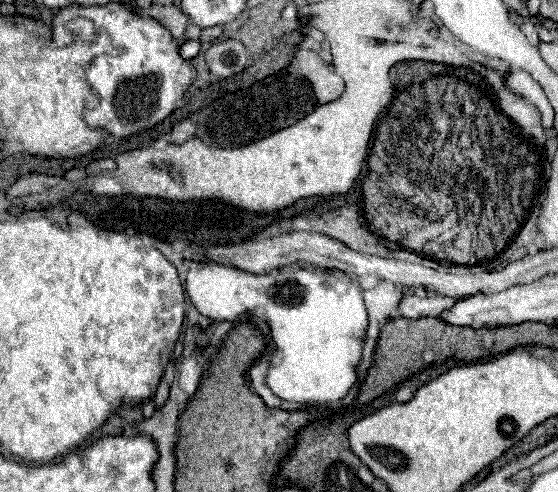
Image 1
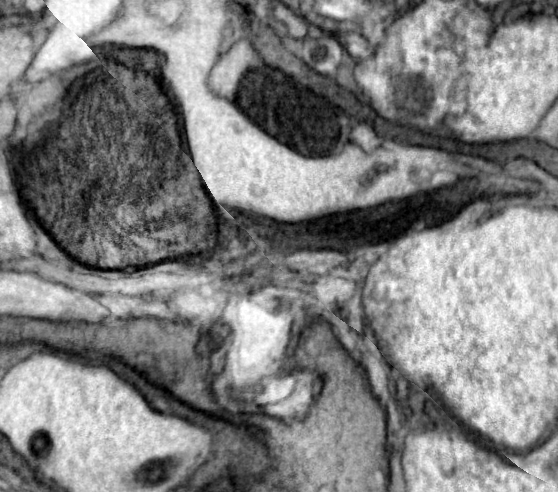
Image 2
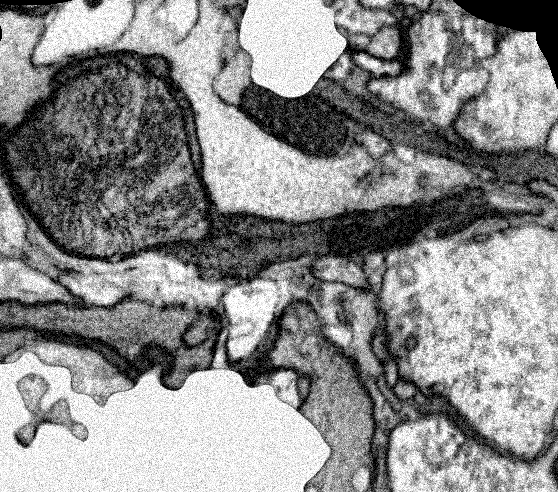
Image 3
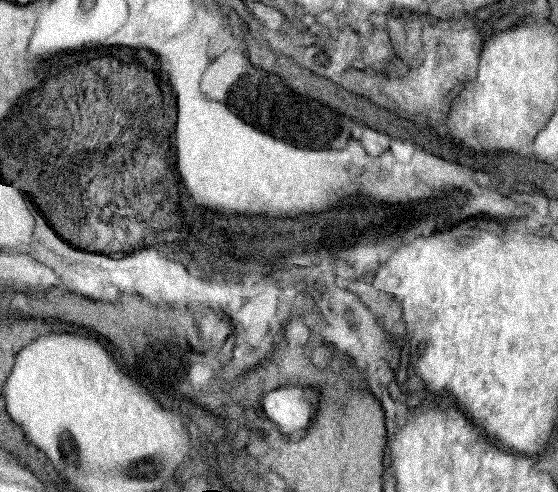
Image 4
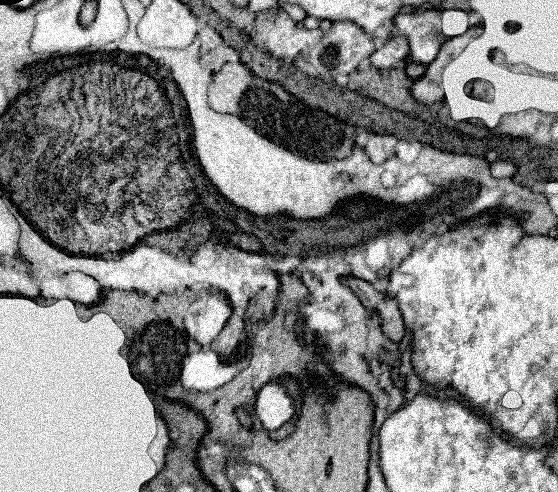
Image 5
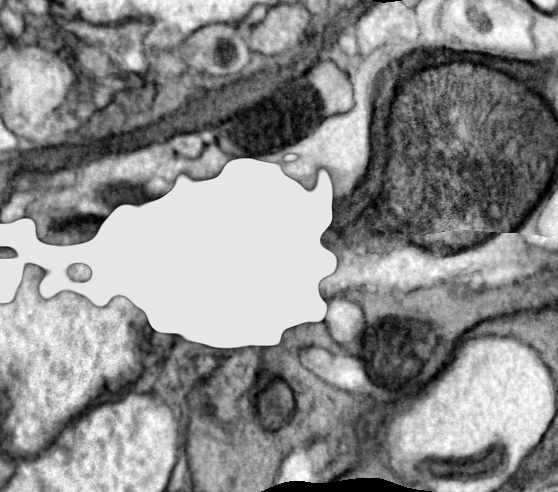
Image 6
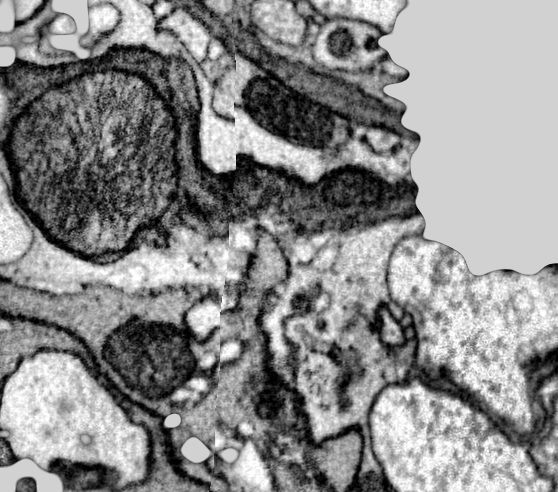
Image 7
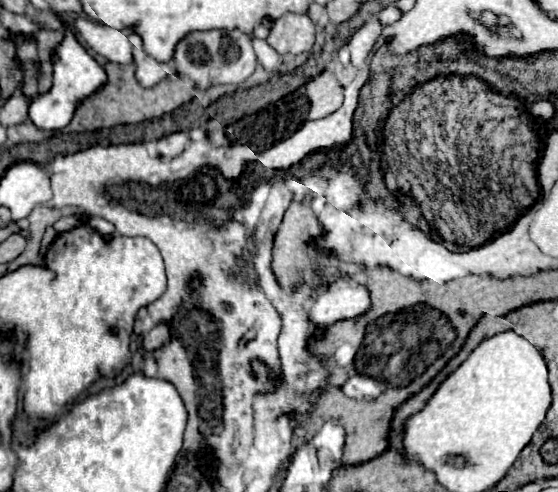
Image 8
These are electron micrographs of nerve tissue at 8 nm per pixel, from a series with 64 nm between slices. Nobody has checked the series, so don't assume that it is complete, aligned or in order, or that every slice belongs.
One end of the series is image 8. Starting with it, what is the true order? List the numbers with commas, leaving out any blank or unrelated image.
8, 7, 6, 5, 4, 3, 2, 1

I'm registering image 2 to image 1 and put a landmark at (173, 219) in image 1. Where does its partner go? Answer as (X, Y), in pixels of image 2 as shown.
(373, 222)

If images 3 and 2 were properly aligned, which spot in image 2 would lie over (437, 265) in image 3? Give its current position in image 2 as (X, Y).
(427, 256)

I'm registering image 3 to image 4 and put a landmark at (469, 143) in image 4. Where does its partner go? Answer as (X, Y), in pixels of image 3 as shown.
(480, 142)

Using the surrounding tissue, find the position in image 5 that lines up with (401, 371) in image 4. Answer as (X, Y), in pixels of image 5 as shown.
(396, 364)

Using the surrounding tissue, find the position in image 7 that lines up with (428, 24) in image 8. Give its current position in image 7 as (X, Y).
(136, 24)

